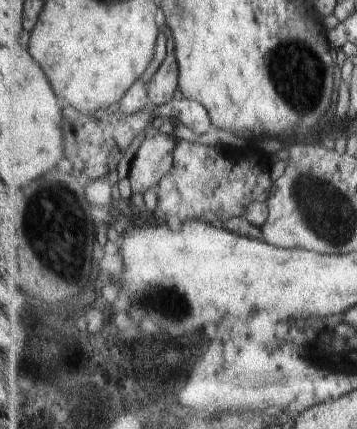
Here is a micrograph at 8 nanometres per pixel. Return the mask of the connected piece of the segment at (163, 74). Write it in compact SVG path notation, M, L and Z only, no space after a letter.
M169 34L166 42L166 56L152 76L149 84L152 102L164 106L173 102L181 86L181 61L178 57L176 37Z

